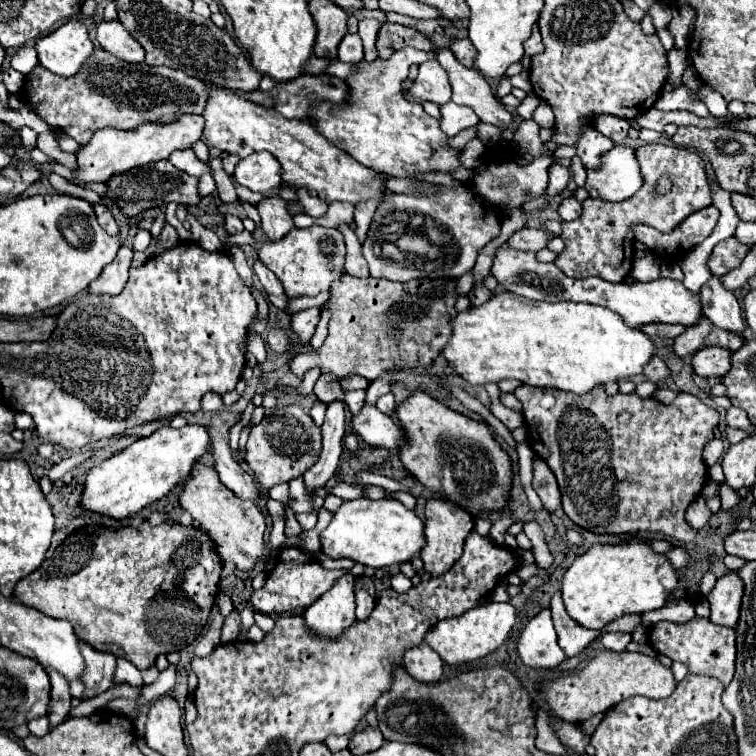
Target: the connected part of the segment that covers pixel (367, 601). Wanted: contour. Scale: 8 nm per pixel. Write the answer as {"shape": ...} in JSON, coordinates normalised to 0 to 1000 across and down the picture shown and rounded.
{"shape":[[[470,780],[472,796],[472,820],[485,820],[488,812],[496,807],[496,791],[483,780]]]}

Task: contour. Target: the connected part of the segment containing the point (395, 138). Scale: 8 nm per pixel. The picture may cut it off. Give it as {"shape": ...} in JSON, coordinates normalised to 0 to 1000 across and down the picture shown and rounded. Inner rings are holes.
{"shape":[[[530,63],[512,79],[480,79],[472,98],[456,106],[464,116],[459,140],[419,138],[419,143],[414,143],[419,172],[472,214],[512,233],[549,235],[552,230],[570,228],[597,230],[602,222],[610,222],[612,198],[594,193],[594,180],[581,169],[581,161],[562,151],[554,138],[541,138],[525,124],[530,122],[530,108],[540,102],[544,85],[562,79],[573,79],[573,69],[549,63]]]}

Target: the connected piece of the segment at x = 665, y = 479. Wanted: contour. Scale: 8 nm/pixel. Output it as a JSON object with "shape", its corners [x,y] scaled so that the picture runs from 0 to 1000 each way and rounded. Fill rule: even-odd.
{"shape":[[[689,508],[679,521],[692,534],[692,553],[700,569],[697,582],[708,601],[731,622],[745,656],[745,677],[758,693],[787,706],[843,706],[861,701],[901,717],[919,714],[922,701],[906,688],[906,675],[938,635],[927,598],[951,561],[948,542],[933,537],[922,524],[903,519],[888,537],[866,526],[845,526],[840,519],[803,524],[800,513],[784,513],[784,519],[774,524],[758,524],[755,519],[731,519],[731,513]],[[721,521],[734,526],[734,537],[716,540]]]}

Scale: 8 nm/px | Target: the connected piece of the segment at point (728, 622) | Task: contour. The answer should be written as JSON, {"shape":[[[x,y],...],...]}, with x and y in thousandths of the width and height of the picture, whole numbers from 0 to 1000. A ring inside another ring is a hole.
{"shape":[[[962,754],[959,762],[954,762],[946,772],[946,778],[938,786],[940,799],[940,820],[954,828],[970,828],[978,820],[978,802],[983,788],[983,767],[978,765],[975,754]]]}

